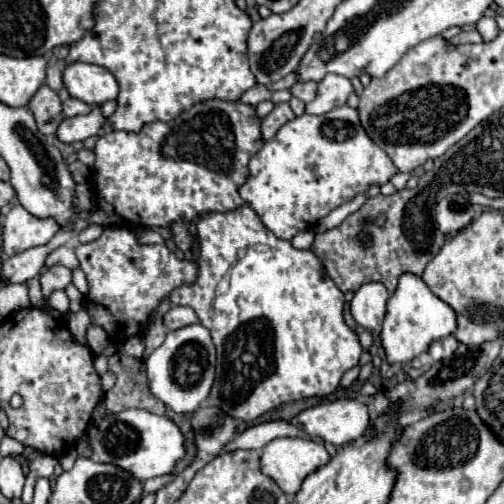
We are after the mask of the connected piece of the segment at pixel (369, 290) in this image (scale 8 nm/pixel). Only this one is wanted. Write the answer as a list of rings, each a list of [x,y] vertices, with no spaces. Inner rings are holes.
[[[382,282],[362,284],[350,302],[350,312],[356,320],[356,324],[362,328],[368,328],[368,330],[378,328],[386,314],[388,296],[390,294]]]

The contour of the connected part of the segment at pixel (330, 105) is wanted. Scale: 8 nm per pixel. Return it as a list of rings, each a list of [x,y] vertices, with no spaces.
[[[330,74],[318,82],[318,92],[312,102],[306,104],[306,114],[326,114],[338,106],[344,106],[352,92],[352,84],[348,78]]]

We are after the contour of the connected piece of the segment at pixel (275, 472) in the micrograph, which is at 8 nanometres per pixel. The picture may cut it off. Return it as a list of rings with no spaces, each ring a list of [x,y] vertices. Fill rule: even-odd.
[[[276,438],[262,450],[262,472],[286,494],[296,494],[302,480],[328,460],[324,444],[304,438]]]

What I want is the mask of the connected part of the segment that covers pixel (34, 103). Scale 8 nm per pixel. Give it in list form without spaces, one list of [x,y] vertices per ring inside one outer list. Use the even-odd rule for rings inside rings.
[[[44,84],[32,96],[32,100],[28,102],[28,108],[32,110],[32,114],[36,118],[38,130],[44,136],[56,136],[58,124],[62,124],[62,120],[64,120],[64,116],[62,116],[62,104],[60,104],[58,94]]]

